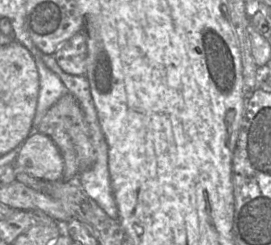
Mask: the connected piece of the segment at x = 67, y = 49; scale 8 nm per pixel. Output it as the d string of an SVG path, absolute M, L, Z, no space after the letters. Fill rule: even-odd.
M82 33L76 34L65 42L53 56L65 73L85 76L87 47Z

